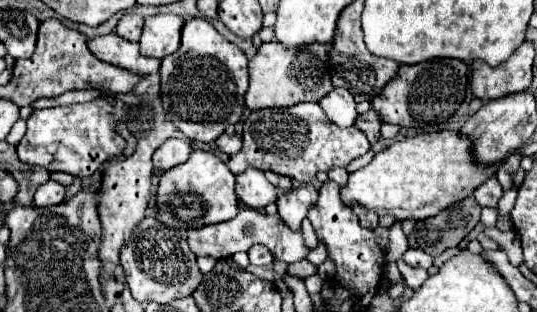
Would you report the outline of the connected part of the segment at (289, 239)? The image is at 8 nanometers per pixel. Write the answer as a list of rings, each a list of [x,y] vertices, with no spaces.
[[[241,208],[239,214],[227,222],[207,224],[205,228],[199,228],[199,230],[191,228],[191,232],[187,232],[187,242],[191,250],[195,252],[195,256],[213,256],[217,260],[231,258],[237,252],[247,252],[253,244],[267,246],[275,260],[281,260],[287,264],[303,260],[309,252],[309,248],[305,248],[303,244],[301,232],[293,232],[291,228],[287,228],[287,224],[283,224],[283,220],[277,214],[265,214],[251,208]]]

